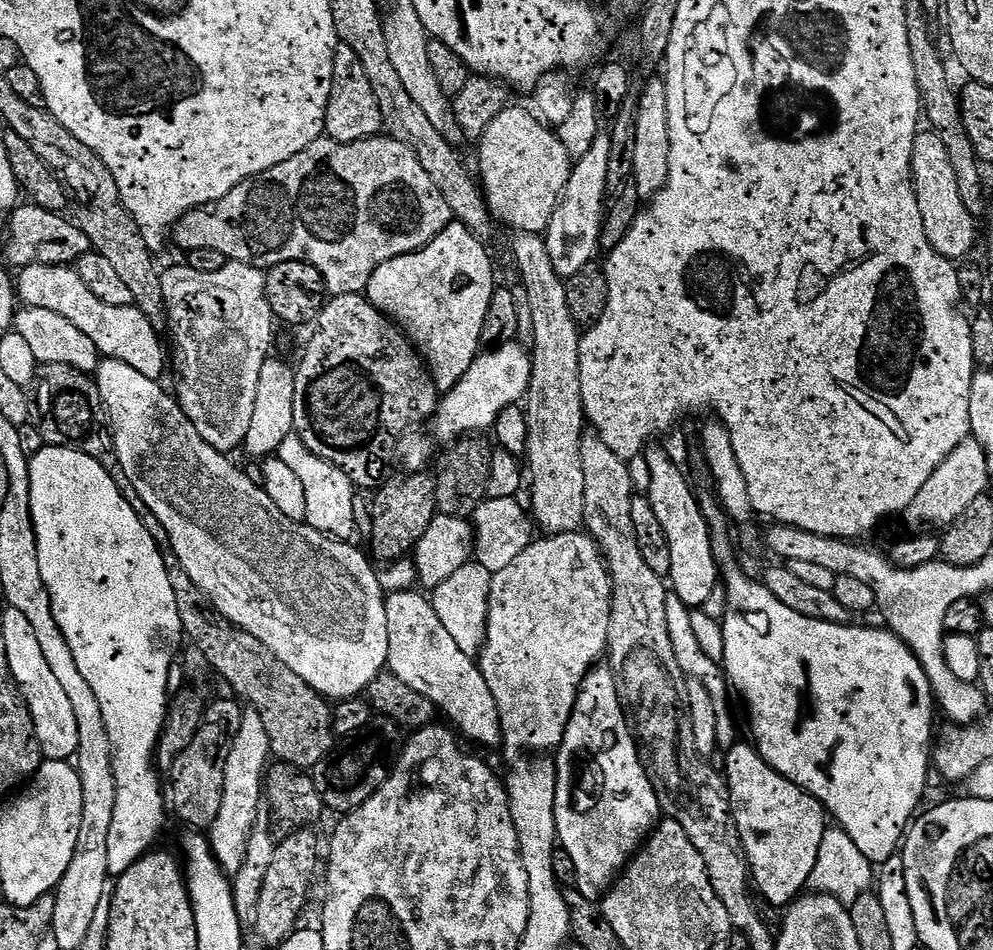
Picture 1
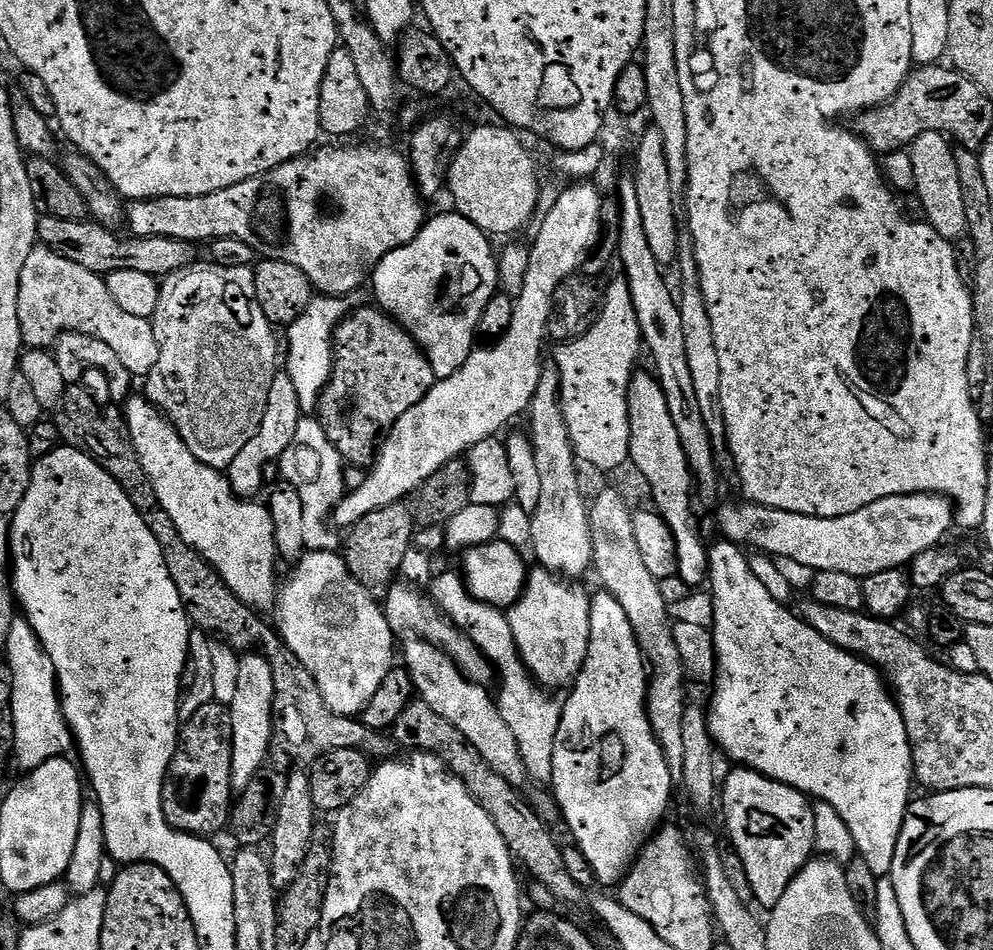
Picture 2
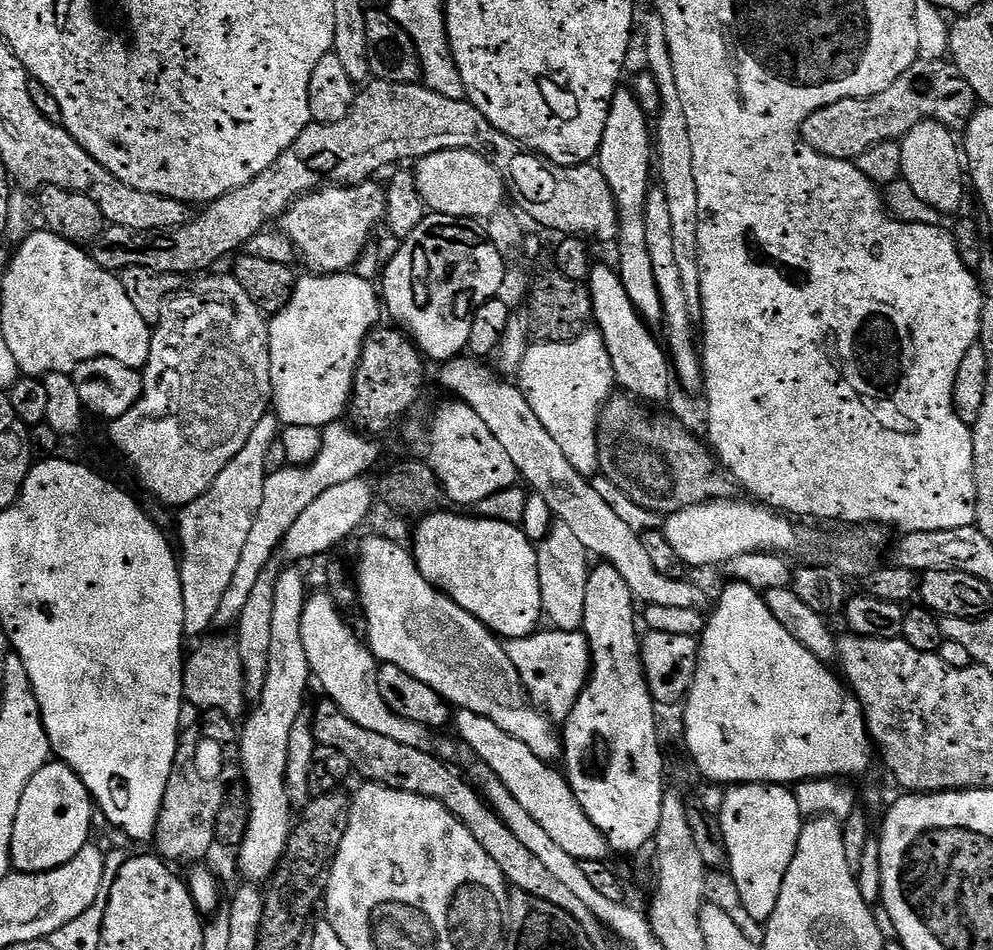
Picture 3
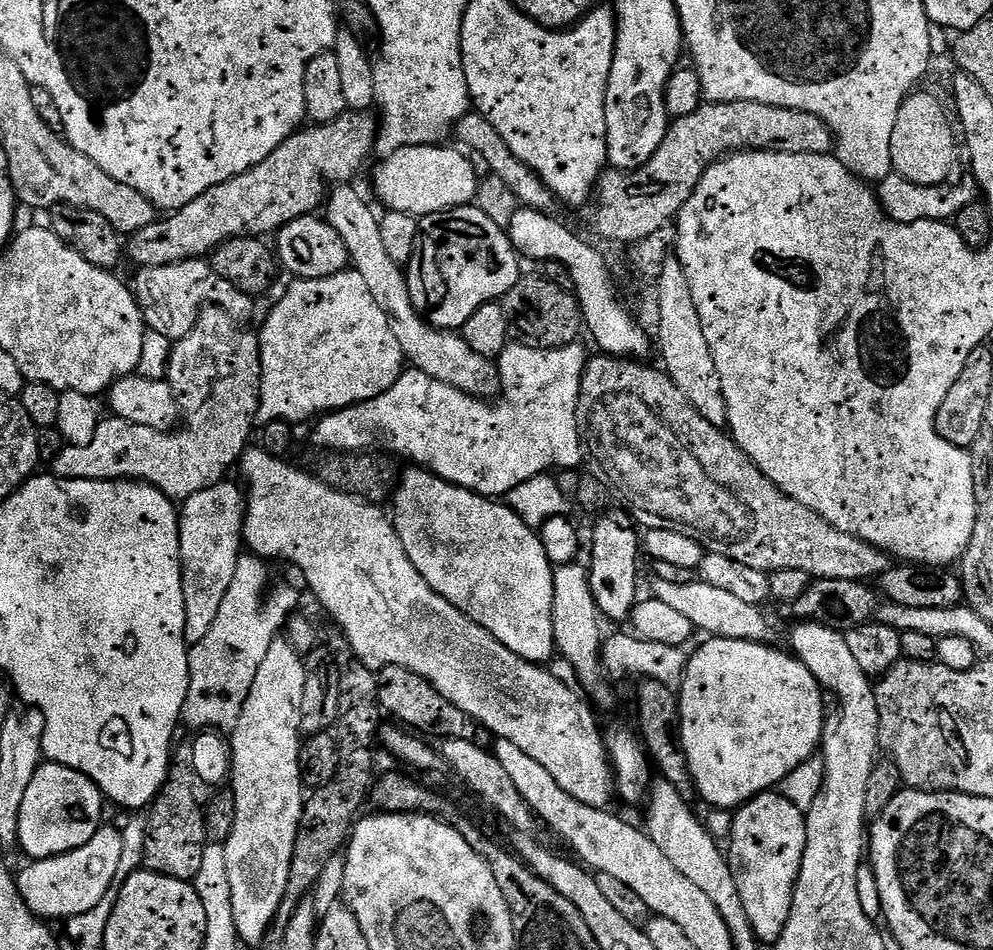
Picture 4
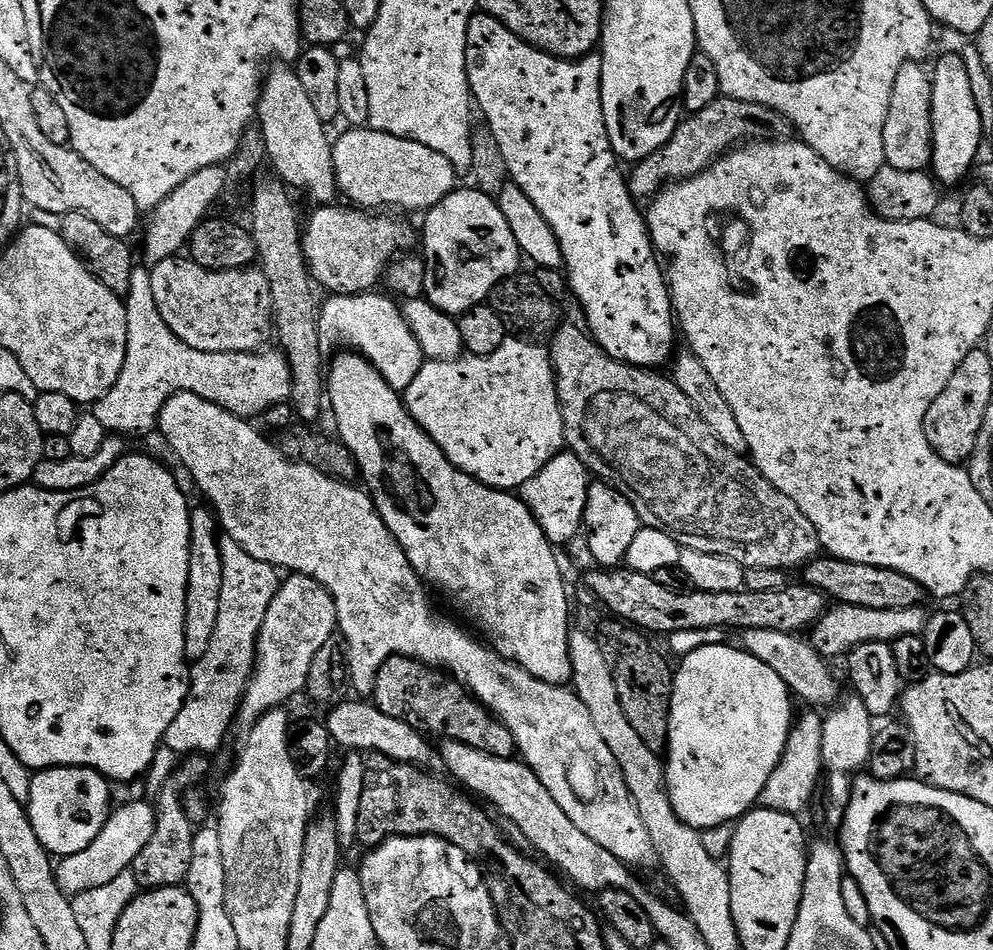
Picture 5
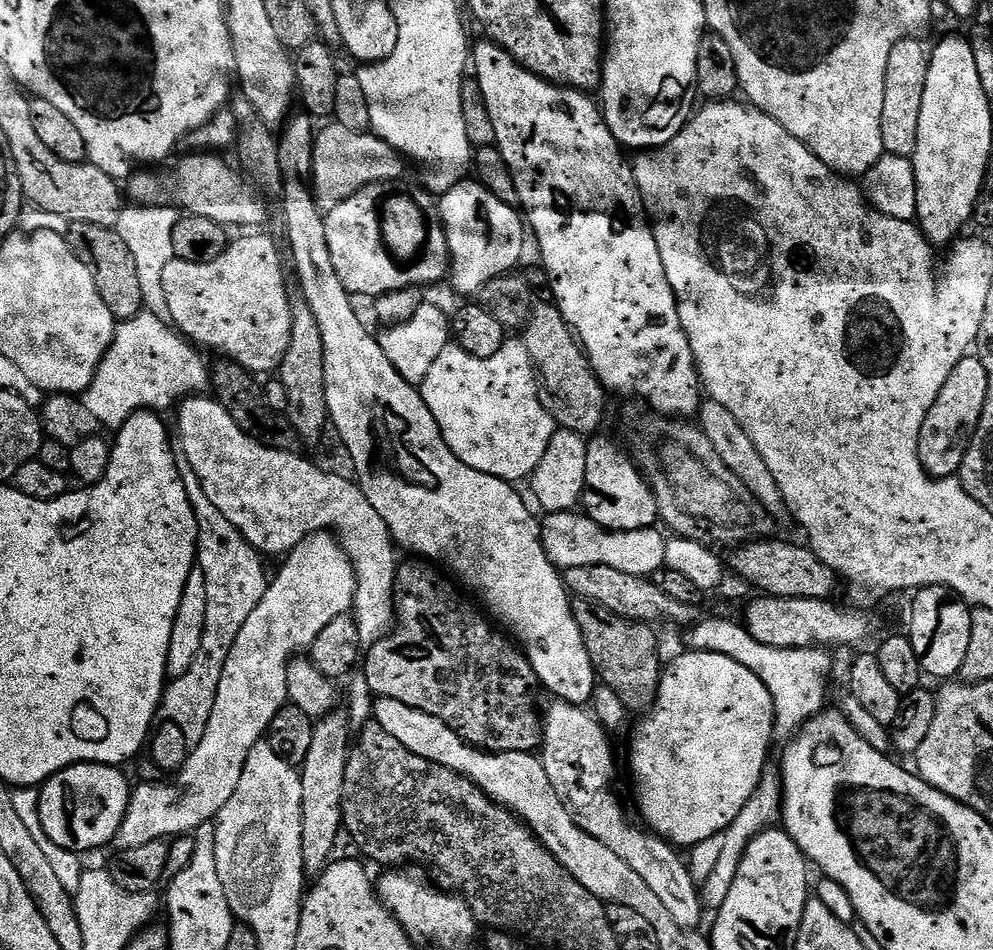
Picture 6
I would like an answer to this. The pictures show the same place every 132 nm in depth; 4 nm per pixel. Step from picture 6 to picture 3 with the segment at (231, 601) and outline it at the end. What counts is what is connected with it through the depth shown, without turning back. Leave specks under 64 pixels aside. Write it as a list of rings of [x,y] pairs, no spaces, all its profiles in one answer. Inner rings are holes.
[[[216,634],[213,640],[205,639],[196,653],[187,657],[184,666],[184,699],[204,712],[221,712],[233,722],[239,721],[246,712],[242,659],[236,649],[235,639]]]

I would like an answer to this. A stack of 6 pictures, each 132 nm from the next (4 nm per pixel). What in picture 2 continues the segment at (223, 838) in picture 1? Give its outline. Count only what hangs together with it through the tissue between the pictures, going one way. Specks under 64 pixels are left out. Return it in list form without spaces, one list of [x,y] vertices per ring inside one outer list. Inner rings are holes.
[[[247,652],[240,656],[237,691],[229,704],[233,737],[232,750],[232,787],[237,793],[244,792],[246,786],[265,767],[264,759],[268,756],[270,742],[275,733],[274,676],[267,659],[259,652]]]

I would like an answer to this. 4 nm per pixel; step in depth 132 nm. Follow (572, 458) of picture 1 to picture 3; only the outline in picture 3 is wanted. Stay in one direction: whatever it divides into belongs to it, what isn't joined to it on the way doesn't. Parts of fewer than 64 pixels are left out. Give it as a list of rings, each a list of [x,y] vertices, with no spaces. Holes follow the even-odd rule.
[[[553,523],[549,534],[538,544],[538,586],[542,590],[543,615],[553,629],[579,632],[584,627],[586,614],[586,582],[590,571],[590,554],[586,546],[571,532],[570,526]]]

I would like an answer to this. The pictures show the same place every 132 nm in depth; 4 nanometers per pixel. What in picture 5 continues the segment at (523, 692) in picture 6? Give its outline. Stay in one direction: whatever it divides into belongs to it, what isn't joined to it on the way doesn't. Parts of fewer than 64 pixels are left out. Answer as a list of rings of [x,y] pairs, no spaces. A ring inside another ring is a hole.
[[[391,656],[386,662],[382,662],[382,666],[376,672],[376,685],[372,691],[371,699],[374,701],[376,707],[382,710],[382,714],[390,714],[390,718],[398,718],[399,720],[404,720],[412,728],[417,730],[423,729],[423,731],[428,734],[433,734],[432,732],[445,732],[443,735],[447,737],[447,739],[457,740],[460,744],[465,744],[474,750],[490,754],[494,758],[502,758],[503,760],[513,759],[513,757],[517,755],[516,739],[514,738],[514,734],[510,731],[510,729],[508,729],[508,727],[506,727],[506,725],[504,725],[501,720],[497,720],[496,717],[493,716],[492,713],[489,712],[488,709],[485,708],[484,705],[481,704],[480,701],[477,700],[476,697],[473,696],[472,693],[464,687],[463,684],[452,678],[447,678],[448,680],[444,680],[443,675],[445,676],[445,673],[441,671],[439,667],[423,664],[420,660],[412,660],[408,656]]]

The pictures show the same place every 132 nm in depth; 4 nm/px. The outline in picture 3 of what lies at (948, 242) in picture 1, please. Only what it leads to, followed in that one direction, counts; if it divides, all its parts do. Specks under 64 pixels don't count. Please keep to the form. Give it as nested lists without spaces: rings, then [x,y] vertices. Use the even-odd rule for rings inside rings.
[[[924,120],[904,135],[899,146],[902,150],[902,178],[913,188],[914,194],[918,194],[926,206],[934,206],[942,214],[958,211],[964,204],[966,164],[957,133],[936,120]]]

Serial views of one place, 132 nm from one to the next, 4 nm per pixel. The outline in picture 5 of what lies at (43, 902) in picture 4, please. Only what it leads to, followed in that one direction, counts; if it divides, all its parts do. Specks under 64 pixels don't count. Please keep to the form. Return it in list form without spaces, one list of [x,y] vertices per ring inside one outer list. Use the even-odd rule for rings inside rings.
[[[132,800],[119,808],[120,805],[109,815],[106,826],[102,826],[98,838],[94,838],[94,842],[90,842],[86,850],[78,850],[78,854],[65,856],[55,865],[58,886],[69,897],[94,890],[98,886],[106,886],[106,882],[118,878],[118,874],[129,871],[134,858],[138,858],[146,842],[150,842],[150,834],[154,834],[156,825],[155,807],[144,800]]]

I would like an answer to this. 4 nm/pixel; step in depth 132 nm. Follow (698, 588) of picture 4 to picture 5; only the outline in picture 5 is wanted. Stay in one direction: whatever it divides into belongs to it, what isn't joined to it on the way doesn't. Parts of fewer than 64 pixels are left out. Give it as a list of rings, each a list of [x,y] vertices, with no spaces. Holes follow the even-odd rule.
[[[746,630],[742,632],[742,639],[744,651],[754,654],[758,662],[766,662],[766,666],[770,666],[770,670],[774,670],[774,674],[778,674],[778,678],[786,682],[789,693],[796,698],[801,696],[808,703],[805,705],[832,706],[841,699],[840,684],[836,681],[835,674],[828,669],[829,661],[803,635],[778,630]]]

